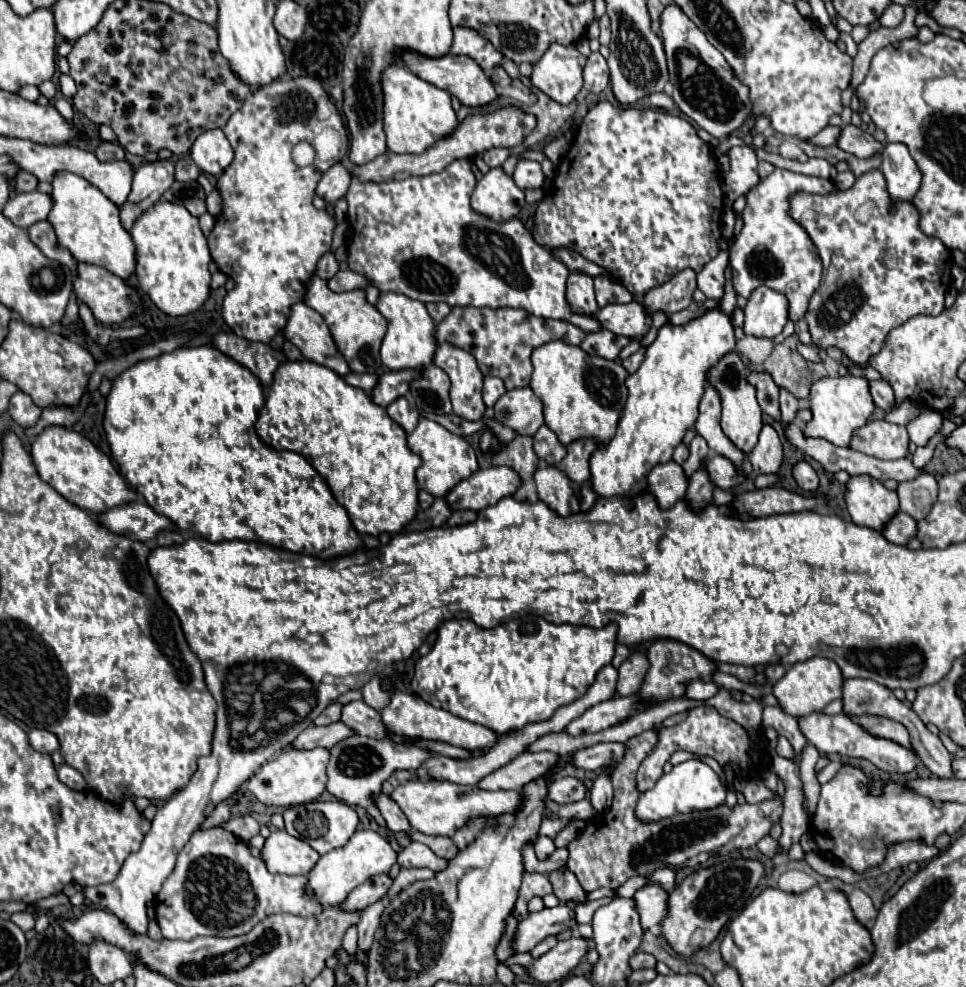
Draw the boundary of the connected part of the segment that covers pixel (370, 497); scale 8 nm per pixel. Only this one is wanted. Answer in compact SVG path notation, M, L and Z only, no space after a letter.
M309 360L283 362L283 366L279 366L275 372L273 384L269 386L267 402L257 416L255 430L259 438L275 450L281 448L297 454L303 452L311 466L325 478L335 500L347 510L349 520L359 534L395 534L415 518L419 508L415 470L421 466L421 458L409 450L405 430L387 416L385 408L371 402L361 388L349 386L327 366Z

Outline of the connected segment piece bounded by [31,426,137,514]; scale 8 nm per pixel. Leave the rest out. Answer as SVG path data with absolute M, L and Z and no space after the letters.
M63 426L45 428L31 444L31 456L41 480L53 486L67 502L91 514L101 514L115 506L123 506L127 502L133 502L137 496L137 492L129 488L125 478L115 470L109 456L97 450L91 440L75 430Z

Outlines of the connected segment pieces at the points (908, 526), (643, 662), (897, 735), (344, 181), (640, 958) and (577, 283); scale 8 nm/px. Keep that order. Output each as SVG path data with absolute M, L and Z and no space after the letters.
M897 512L897 514L887 522L887 526L883 526L881 534L883 534L883 538L887 538L889 542L907 544L907 540L917 534L917 522L915 522L909 514Z
M633 652L619 668L619 682L617 682L617 694L619 696L631 696L637 694L643 678L649 670L649 660L643 652Z
M847 714L855 724L863 726L863 730L867 730L871 736L877 738L887 738L891 742L897 742L899 746L909 748L909 732L903 724L893 722L889 718L881 718L881 716L871 716L871 714L861 714L861 716L853 716Z
M337 162L321 176L319 186L317 186L317 194L327 202L337 202L339 198L345 196L349 182L351 182L351 174L347 172L347 168L341 162Z
M637 952L633 958L631 958L631 968L633 970L641 970L641 968L655 968L657 960L651 956L651 954L645 954L645 952Z
M579 272L569 274L569 278L567 278L567 304L571 306L571 312L575 312L575 314L583 314L583 316L597 314L599 306L595 302L591 276L579 274Z

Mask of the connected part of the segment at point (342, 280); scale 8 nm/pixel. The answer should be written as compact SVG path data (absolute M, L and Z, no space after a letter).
M341 270L331 280L327 280L327 286L333 292L347 292L347 290L355 290L355 288L365 288L367 280L365 280L365 276L353 272L353 270Z

